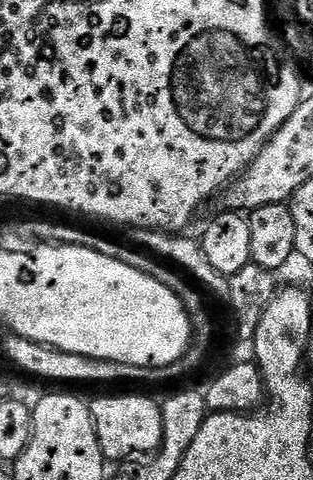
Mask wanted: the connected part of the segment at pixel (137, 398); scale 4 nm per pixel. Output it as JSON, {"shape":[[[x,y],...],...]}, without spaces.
{"shape":[[[117,394],[114,398],[92,399],[89,411],[95,424],[99,448],[110,463],[125,464],[138,456],[152,455],[161,447],[163,416],[158,399],[144,398],[141,394]]]}

